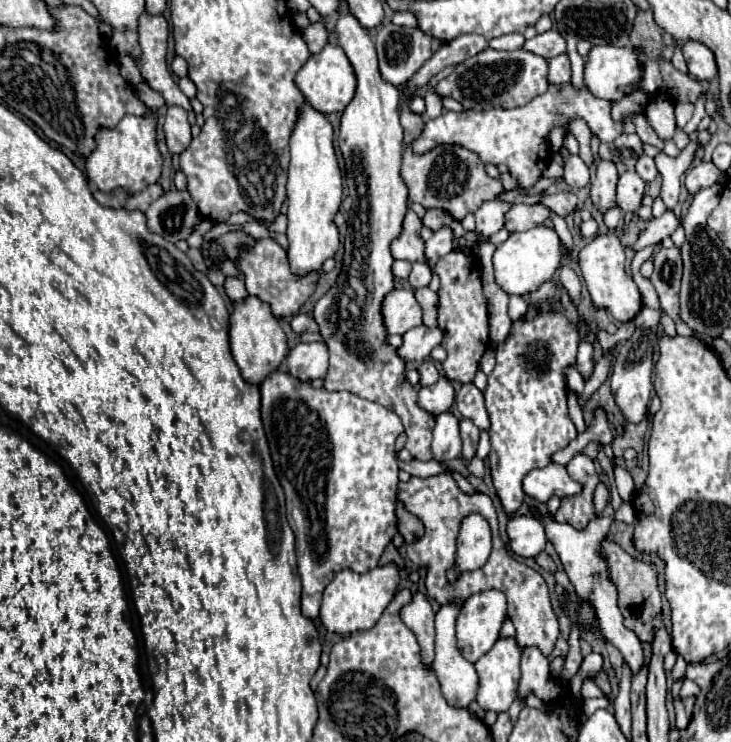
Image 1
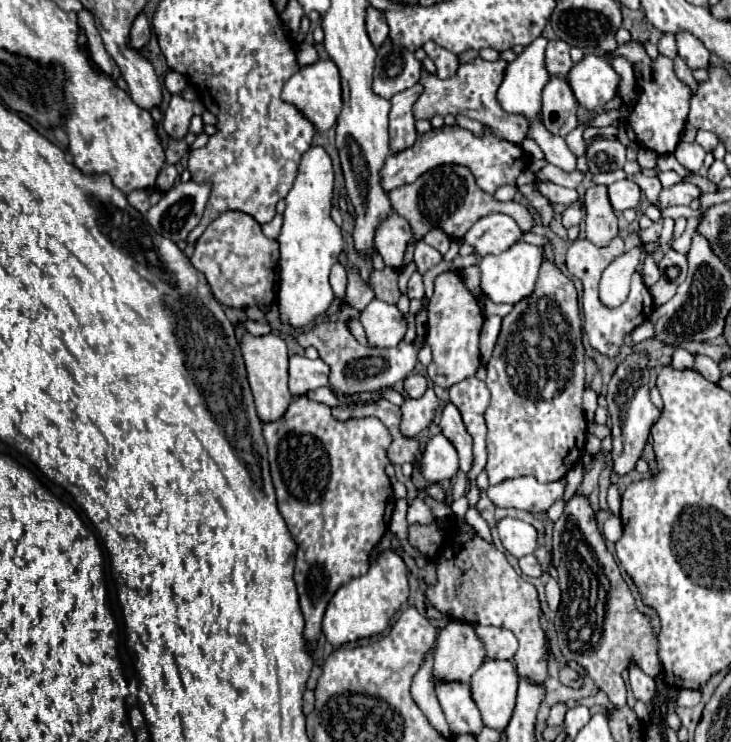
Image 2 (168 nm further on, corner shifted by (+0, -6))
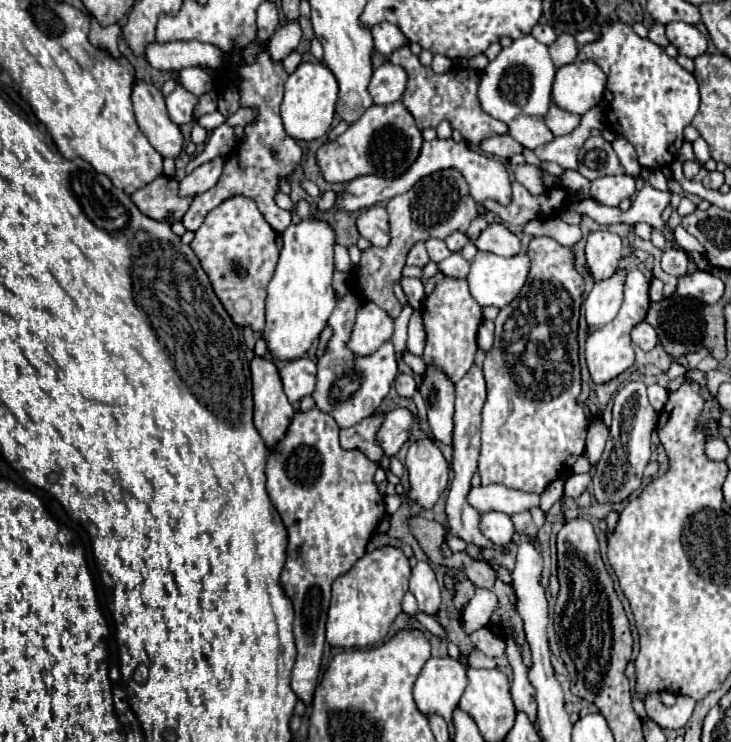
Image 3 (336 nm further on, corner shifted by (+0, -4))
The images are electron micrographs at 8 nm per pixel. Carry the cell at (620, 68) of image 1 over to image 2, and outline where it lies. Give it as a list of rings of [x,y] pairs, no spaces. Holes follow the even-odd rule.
[[[597,53],[583,57],[569,71],[567,79],[579,105],[589,111],[601,111],[605,103],[613,101],[621,83],[621,75],[615,73],[611,63]]]

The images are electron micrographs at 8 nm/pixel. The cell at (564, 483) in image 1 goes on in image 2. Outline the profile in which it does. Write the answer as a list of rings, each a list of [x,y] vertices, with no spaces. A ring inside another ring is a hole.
[[[517,477],[489,487],[487,495],[495,507],[513,507],[529,513],[545,513],[555,501],[563,497],[565,485],[565,477],[551,483],[541,483],[535,477]]]

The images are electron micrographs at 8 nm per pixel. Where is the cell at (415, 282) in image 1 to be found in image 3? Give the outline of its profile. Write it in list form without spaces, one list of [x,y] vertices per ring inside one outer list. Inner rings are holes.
[[[401,277],[401,287],[403,287],[403,293],[409,301],[409,305],[413,309],[421,309],[423,305],[423,299],[425,299],[425,293],[423,293],[423,283],[419,279],[411,279],[411,277]]]

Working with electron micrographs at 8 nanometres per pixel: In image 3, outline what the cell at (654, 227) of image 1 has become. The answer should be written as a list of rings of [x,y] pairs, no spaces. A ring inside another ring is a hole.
[[[617,271],[611,279],[595,283],[593,291],[585,299],[585,319],[587,319],[587,333],[593,333],[605,327],[617,315],[621,307],[625,285],[625,271]]]

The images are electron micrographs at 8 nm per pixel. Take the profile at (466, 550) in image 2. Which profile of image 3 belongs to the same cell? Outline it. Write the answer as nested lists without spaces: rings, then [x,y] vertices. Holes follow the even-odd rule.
[[[511,637],[507,639],[507,659],[509,659],[511,669],[513,669],[513,683],[511,683],[513,705],[515,705],[517,711],[525,713],[531,723],[535,723],[537,703],[535,703],[535,697],[533,697],[533,687],[529,685],[529,679],[527,679],[529,669],[527,669],[527,665],[523,665],[517,643]]]

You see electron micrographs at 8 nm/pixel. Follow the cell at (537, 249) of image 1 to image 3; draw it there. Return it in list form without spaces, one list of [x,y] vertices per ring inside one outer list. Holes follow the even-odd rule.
[[[477,251],[475,259],[471,261],[469,275],[467,275],[469,293],[481,307],[499,307],[499,309],[503,309],[517,297],[517,293],[525,285],[527,273],[529,273],[529,257],[525,253],[515,255],[515,257],[497,257],[495,253]]]

